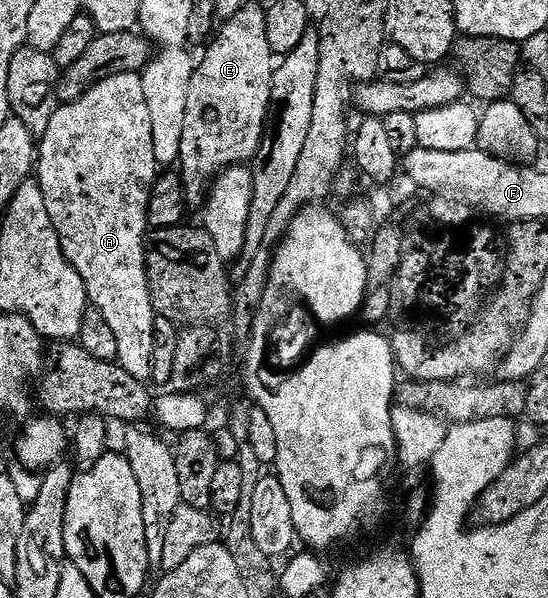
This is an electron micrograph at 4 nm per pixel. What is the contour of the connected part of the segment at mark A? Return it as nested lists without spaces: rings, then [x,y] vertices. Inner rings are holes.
[[[140,74],[110,76],[106,80],[94,84],[94,88],[90,88],[90,92],[86,92],[78,100],[57,105],[54,116],[50,120],[50,128],[46,128],[46,132],[38,142],[38,161],[34,174],[42,188],[42,196],[46,196],[46,208],[50,212],[50,220],[58,232],[58,240],[62,244],[62,252],[66,256],[66,260],[76,269],[78,276],[82,276],[89,303],[95,310],[102,312],[102,316],[106,316],[106,324],[110,324],[114,336],[118,339],[120,366],[126,368],[126,372],[130,372],[130,376],[134,376],[139,382],[147,383],[152,370],[157,369],[154,360],[154,340],[156,339],[158,315],[152,303],[152,290],[148,287],[148,248],[146,243],[150,238],[148,205],[152,195],[152,186],[158,177],[158,167],[154,160],[154,136],[150,132],[150,104],[146,100],[146,92],[142,92]]]

